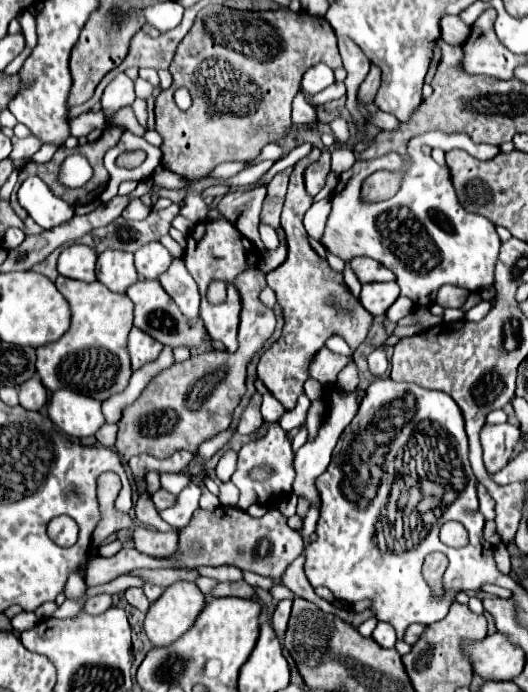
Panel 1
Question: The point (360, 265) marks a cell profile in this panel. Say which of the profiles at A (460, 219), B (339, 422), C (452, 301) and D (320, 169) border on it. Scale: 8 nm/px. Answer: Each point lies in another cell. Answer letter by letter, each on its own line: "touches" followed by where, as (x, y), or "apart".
A: touches (377, 261)
B: apart
C: apart
D: apart

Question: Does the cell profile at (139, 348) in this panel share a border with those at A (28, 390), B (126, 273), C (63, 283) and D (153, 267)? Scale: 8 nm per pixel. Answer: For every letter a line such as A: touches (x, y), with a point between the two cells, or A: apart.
A: apart
B: apart
C: touches (128, 349)
D: apart

